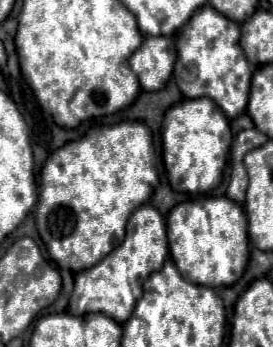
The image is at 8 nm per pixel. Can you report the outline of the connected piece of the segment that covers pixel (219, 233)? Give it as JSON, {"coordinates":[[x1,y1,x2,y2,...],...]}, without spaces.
{"coordinates":[[208,197,178,203,168,215,168,243,170,255,184,279,204,287,228,287,234,285,250,257,248,227,242,205,228,197]]}

